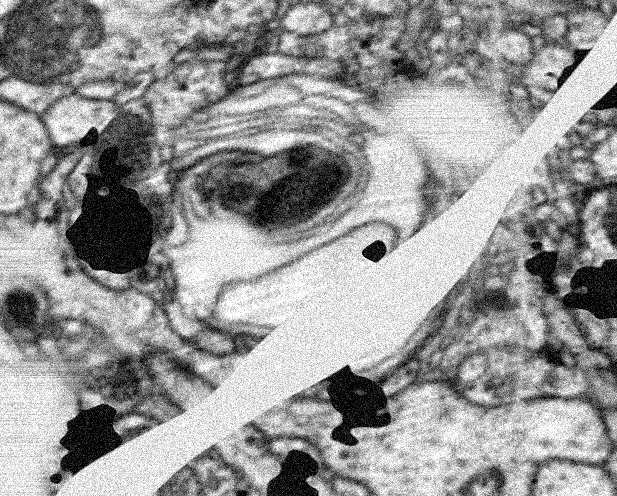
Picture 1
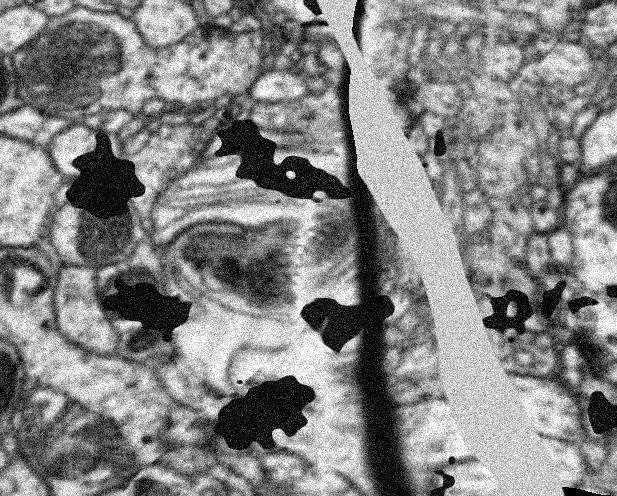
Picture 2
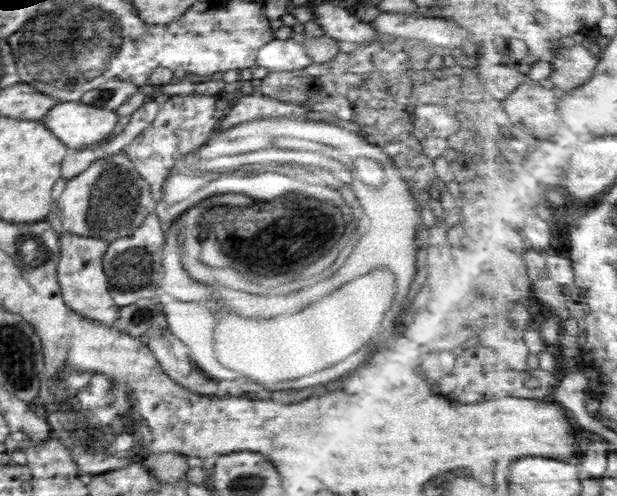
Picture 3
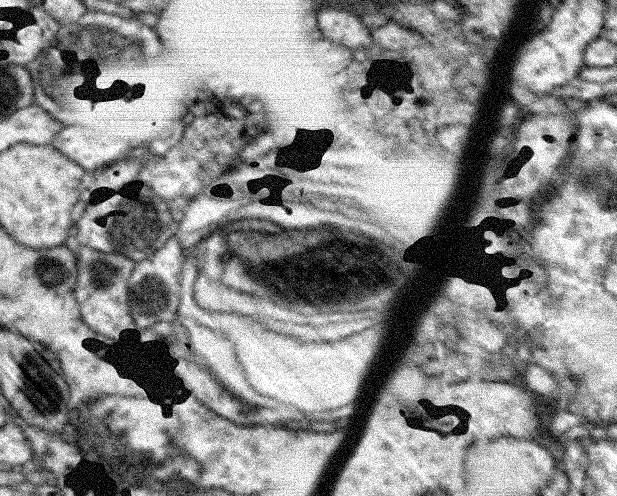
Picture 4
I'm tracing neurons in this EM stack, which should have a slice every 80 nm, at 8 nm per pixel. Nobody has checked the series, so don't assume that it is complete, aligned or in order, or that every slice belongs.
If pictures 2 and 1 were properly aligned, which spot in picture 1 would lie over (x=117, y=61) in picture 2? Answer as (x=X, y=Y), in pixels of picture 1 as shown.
(x=95, y=33)

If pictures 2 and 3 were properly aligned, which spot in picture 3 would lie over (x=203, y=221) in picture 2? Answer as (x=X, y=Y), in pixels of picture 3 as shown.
(x=219, y=192)

